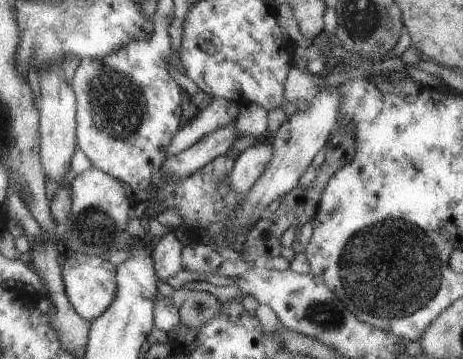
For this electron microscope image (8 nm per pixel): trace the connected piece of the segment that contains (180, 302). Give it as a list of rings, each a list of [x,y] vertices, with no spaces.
[[[173,290],[170,297],[173,307],[177,308],[180,322],[187,327],[201,327],[208,319],[217,315],[221,303],[208,292],[197,290]]]

